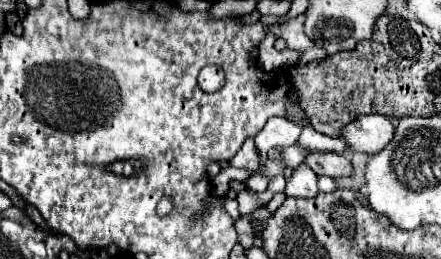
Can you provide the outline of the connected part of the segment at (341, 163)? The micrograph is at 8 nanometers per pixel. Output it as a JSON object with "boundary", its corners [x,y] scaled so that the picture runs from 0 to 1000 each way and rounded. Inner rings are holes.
{"boundary":[[[698,595],[689,618],[717,672],[739,680],[789,680],[798,664],[794,618],[780,595]]]}

